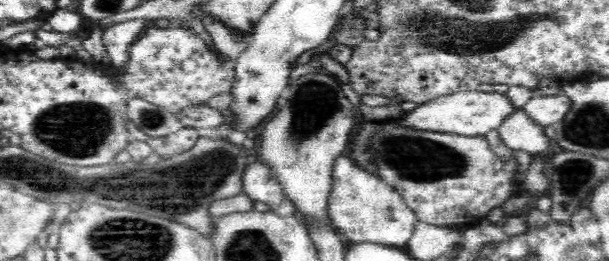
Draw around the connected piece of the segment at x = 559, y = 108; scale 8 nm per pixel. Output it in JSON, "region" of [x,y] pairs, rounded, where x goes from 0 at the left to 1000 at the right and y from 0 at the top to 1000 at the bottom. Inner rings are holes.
{"region":[[[921,352],[916,364],[875,364],[856,421],[893,487],[916,487],[936,406],[936,375]]]}

